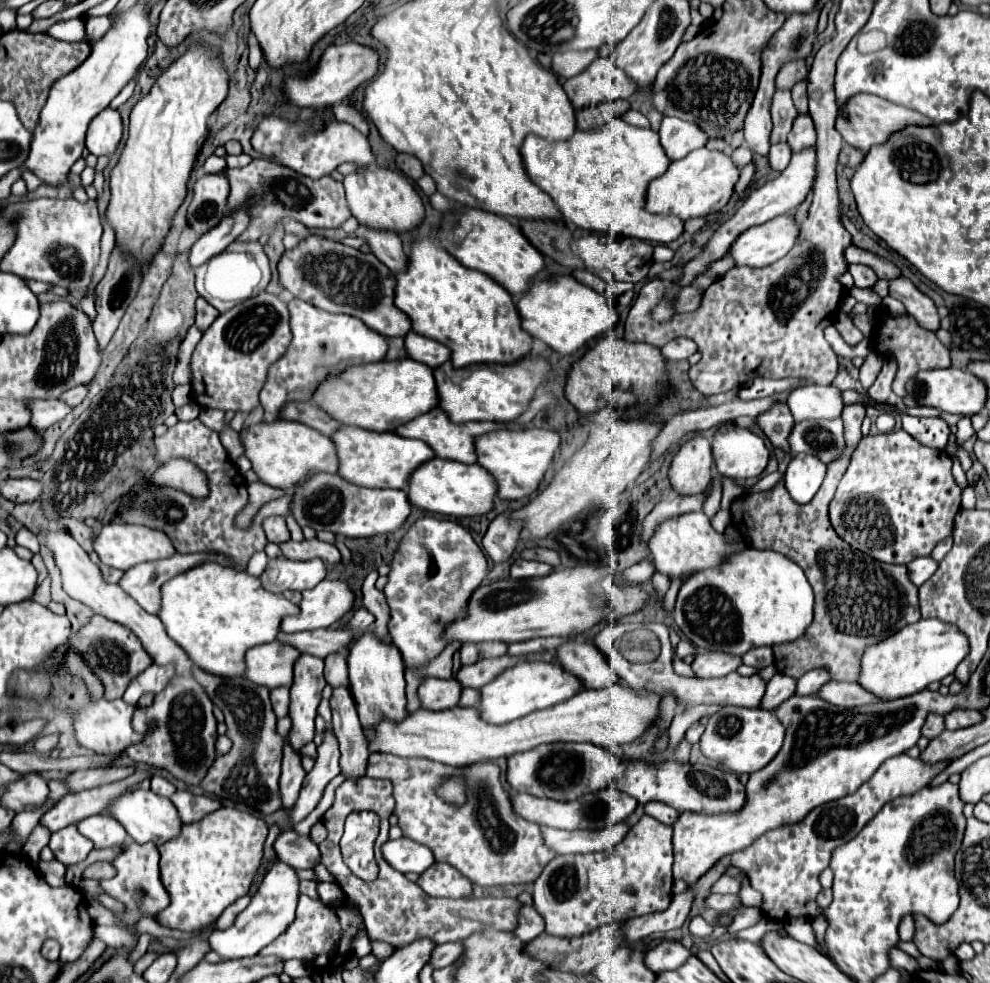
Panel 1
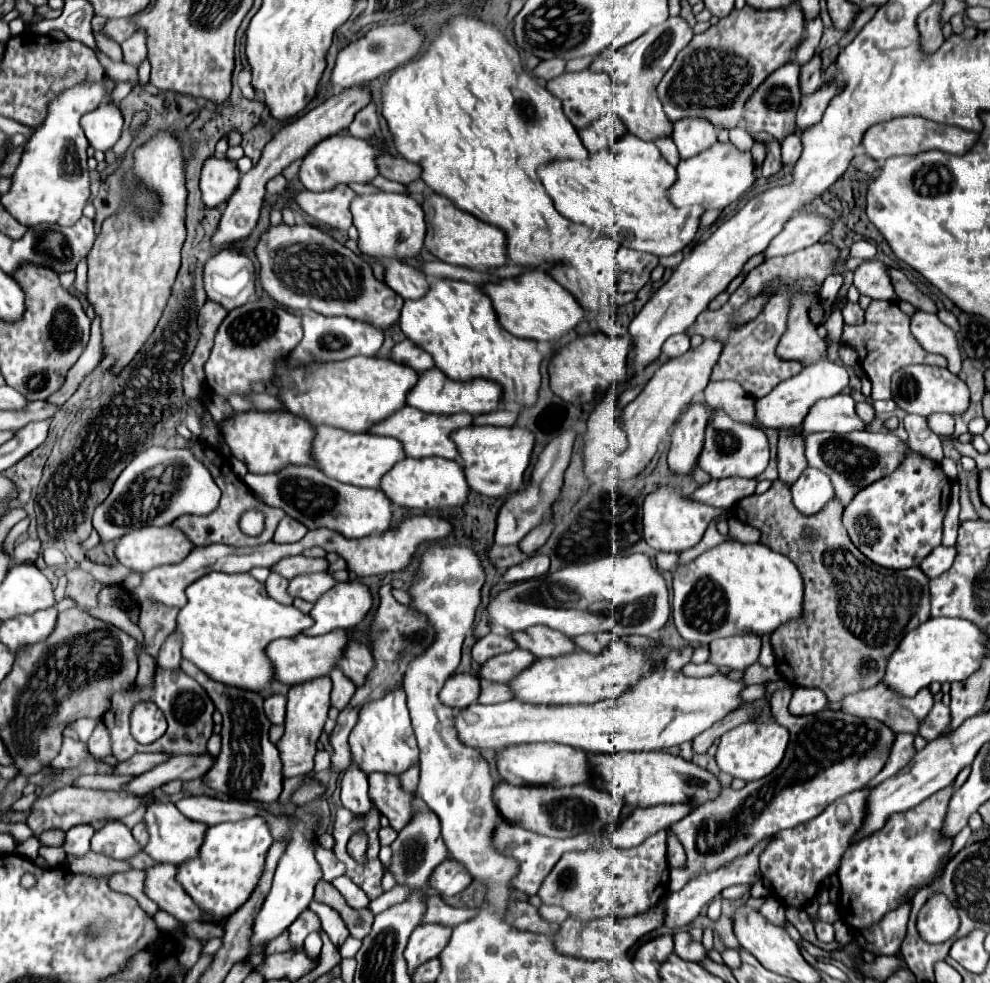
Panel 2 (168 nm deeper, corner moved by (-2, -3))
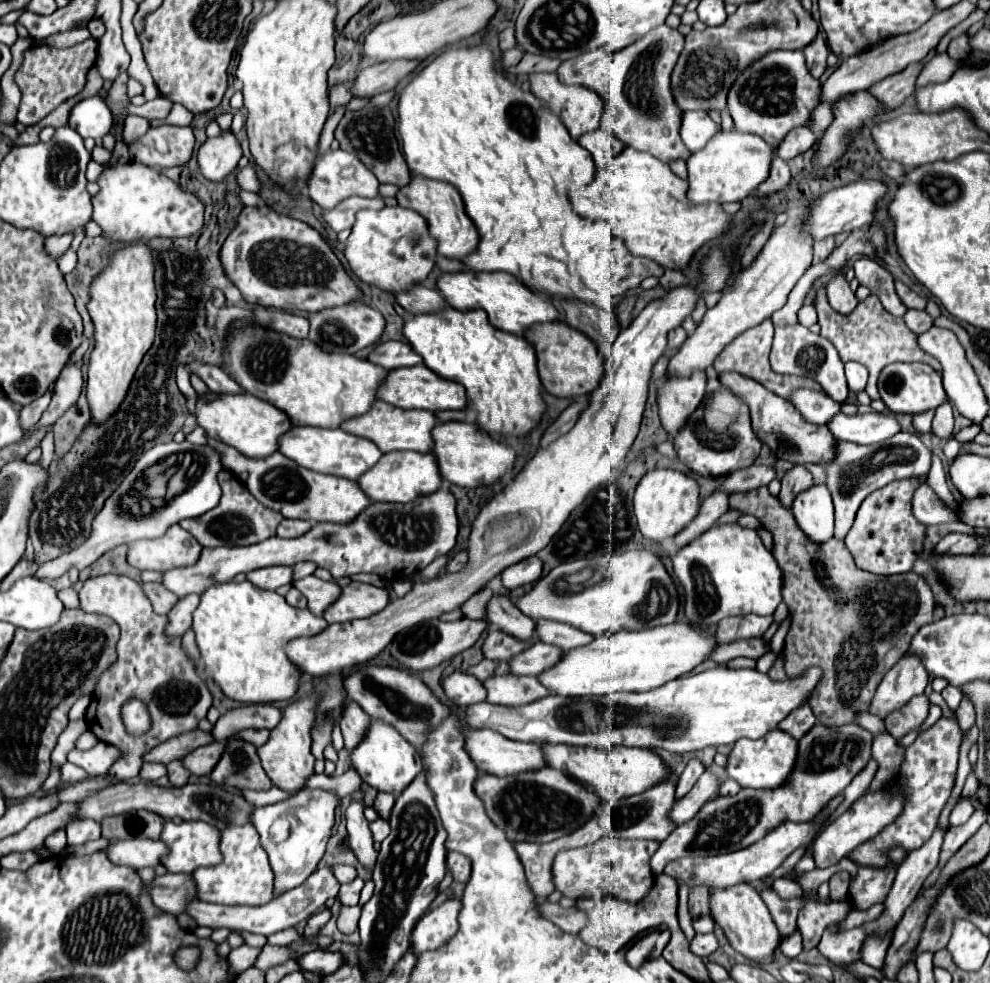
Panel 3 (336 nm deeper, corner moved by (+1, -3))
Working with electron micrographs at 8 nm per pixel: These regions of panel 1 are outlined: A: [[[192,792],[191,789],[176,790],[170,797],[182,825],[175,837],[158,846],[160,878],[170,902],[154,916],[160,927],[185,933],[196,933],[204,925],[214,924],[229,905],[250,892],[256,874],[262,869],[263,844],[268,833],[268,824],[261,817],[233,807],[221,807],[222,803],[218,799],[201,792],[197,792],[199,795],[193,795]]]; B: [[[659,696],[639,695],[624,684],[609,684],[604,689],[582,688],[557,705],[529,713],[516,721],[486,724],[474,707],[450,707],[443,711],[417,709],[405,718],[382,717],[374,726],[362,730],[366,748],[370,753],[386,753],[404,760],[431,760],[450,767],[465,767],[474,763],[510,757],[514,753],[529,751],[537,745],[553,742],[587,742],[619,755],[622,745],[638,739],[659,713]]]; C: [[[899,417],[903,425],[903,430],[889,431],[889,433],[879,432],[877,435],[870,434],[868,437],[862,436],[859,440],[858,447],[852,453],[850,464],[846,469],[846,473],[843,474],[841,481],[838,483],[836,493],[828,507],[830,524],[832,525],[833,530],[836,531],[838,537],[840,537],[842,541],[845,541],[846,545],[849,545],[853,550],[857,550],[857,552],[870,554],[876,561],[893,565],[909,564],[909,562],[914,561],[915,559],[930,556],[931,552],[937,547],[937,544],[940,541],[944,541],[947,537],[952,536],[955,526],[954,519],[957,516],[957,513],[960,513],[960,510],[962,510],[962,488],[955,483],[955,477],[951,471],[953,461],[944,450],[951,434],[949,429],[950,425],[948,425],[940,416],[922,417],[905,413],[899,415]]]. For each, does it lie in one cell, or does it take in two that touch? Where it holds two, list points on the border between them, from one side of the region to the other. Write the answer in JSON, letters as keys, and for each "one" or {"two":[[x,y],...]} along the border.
{"A":{"two":[[221,807],[208,812],[193,822],[182,824]]},"B":"one","C":{"two":[[903,430],[906,430],[925,446],[943,450]]}}

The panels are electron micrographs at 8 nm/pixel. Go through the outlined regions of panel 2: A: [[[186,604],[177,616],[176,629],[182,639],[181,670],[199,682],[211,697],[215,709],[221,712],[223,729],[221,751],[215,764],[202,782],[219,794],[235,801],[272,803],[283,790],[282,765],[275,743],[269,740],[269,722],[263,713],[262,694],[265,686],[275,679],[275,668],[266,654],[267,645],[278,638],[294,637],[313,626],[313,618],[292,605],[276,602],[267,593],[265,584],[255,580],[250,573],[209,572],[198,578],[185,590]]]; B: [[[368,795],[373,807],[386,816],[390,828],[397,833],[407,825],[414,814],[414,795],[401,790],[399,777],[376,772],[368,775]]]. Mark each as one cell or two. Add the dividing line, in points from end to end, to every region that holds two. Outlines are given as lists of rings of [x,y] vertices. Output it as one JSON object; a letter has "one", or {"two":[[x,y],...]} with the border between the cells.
{"A":{"two":[[182,658],[188,659],[212,679],[225,685],[259,693]]},"B":"one"}

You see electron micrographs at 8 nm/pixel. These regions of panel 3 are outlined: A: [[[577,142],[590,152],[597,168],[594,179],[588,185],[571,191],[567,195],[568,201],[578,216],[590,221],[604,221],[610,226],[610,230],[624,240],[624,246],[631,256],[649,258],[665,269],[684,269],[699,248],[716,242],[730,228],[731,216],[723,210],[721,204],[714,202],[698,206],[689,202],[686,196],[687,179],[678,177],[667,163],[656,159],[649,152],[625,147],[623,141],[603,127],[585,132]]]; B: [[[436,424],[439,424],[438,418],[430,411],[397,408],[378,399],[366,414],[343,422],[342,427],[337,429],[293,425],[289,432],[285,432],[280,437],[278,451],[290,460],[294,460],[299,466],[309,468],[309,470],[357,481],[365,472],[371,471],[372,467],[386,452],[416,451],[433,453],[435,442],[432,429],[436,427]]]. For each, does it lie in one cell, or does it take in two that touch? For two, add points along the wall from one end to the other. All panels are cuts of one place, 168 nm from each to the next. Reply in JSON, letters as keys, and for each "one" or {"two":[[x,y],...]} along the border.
{"A":{"two":[[625,147],[614,155],[604,167],[597,168]]},"B":{"two":[[340,427],[345,431],[369,439],[383,453]]}}

